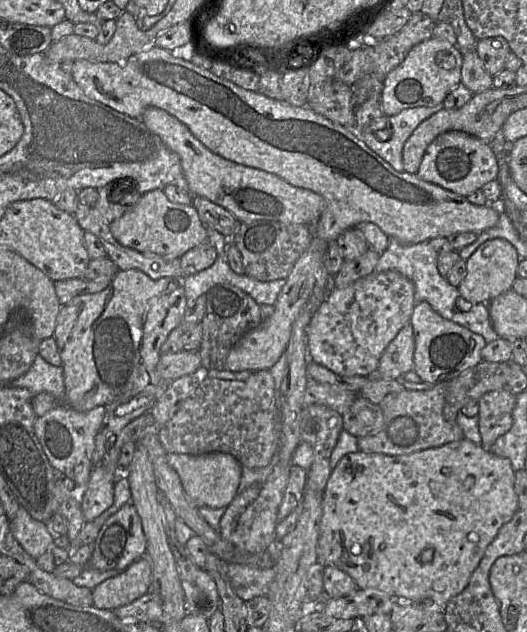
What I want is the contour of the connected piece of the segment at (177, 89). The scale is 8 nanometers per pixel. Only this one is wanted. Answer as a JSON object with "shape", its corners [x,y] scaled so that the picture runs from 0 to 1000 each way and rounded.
{"shape":[[[292,73],[285,79],[256,85],[245,90],[231,98],[201,98],[201,100],[180,100],[163,95],[148,95],[135,101],[133,117],[144,133],[152,138],[152,141],[159,146],[159,149],[186,161],[207,168],[209,171],[237,180],[245,185],[268,188],[273,176],[283,169],[296,169],[307,172],[321,179],[323,182],[336,187],[343,195],[355,199],[361,209],[397,237],[402,241],[436,253],[446,258],[480,264],[486,267],[495,267],[507,271],[510,274],[518,274],[528,280],[539,283],[548,291],[560,296],[571,296],[586,299],[607,310],[613,312],[617,318],[617,329],[605,343],[603,350],[596,356],[583,356],[586,361],[594,359],[596,370],[590,369],[590,383],[584,394],[571,403],[571,407],[558,418],[550,434],[543,441],[543,448],[533,457],[528,472],[520,481],[520,494],[518,497],[499,505],[499,508],[482,521],[474,522],[467,528],[463,528],[452,541],[440,549],[431,570],[429,570],[429,584],[442,589],[457,589],[457,587],[490,587],[490,585],[505,585],[514,584],[524,573],[531,568],[533,562],[545,551],[554,516],[560,506],[564,505],[573,486],[581,479],[581,476],[590,468],[598,448],[603,441],[603,435],[609,429],[609,422],[615,418],[615,410],[619,405],[622,388],[636,381],[645,369],[651,366],[676,359],[685,351],[704,351],[713,354],[740,378],[750,378],[767,388],[780,388],[797,383],[814,381],[831,375],[846,375],[850,377],[854,372],[863,369],[886,367],[886,366],[901,366],[913,369],[935,358],[939,358],[947,348],[947,337],[941,335],[930,324],[924,326],[905,326],[892,321],[884,312],[875,310],[867,305],[843,299],[827,291],[814,290],[791,280],[789,275],[772,274],[769,271],[755,272],[751,271],[740,259],[736,259],[729,252],[725,252],[719,245],[715,245],[710,239],[706,239],[687,222],[679,220],[666,207],[658,203],[651,201],[641,195],[634,195],[615,184],[596,177],[583,168],[577,169],[562,169],[546,165],[541,160],[528,160],[522,157],[514,157],[501,150],[484,147],[474,142],[461,141],[442,130],[417,123],[400,114],[370,103],[368,100],[351,95],[343,90],[343,82],[326,82],[304,74]]]}

